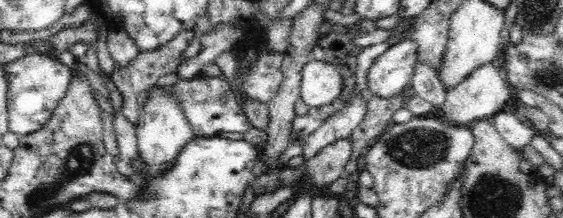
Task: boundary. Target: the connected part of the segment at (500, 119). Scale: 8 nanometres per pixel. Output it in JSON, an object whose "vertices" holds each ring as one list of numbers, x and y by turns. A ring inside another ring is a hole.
{"vertices":[[505,111,493,115,492,119,498,133,501,134,509,145,519,151,519,158,523,161,522,148,530,144,532,136,535,134,533,129,531,129,531,124,521,122,515,114]]}

